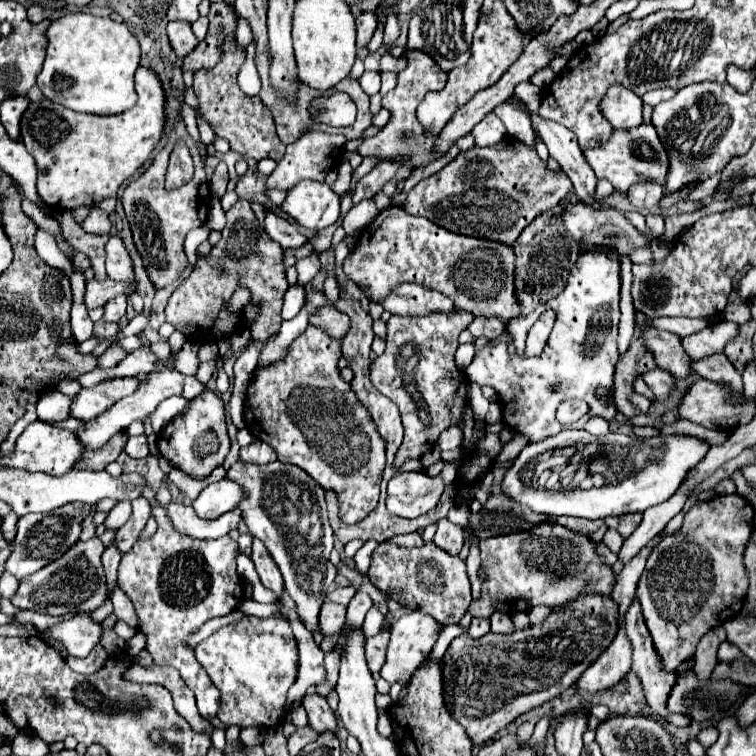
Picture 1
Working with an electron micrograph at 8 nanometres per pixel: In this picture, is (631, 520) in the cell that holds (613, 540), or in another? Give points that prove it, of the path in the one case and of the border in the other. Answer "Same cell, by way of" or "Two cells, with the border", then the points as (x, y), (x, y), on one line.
Two cells, with the border (608, 528), (613, 528), (615, 531), (620, 532), (620, 534), (625, 539)

